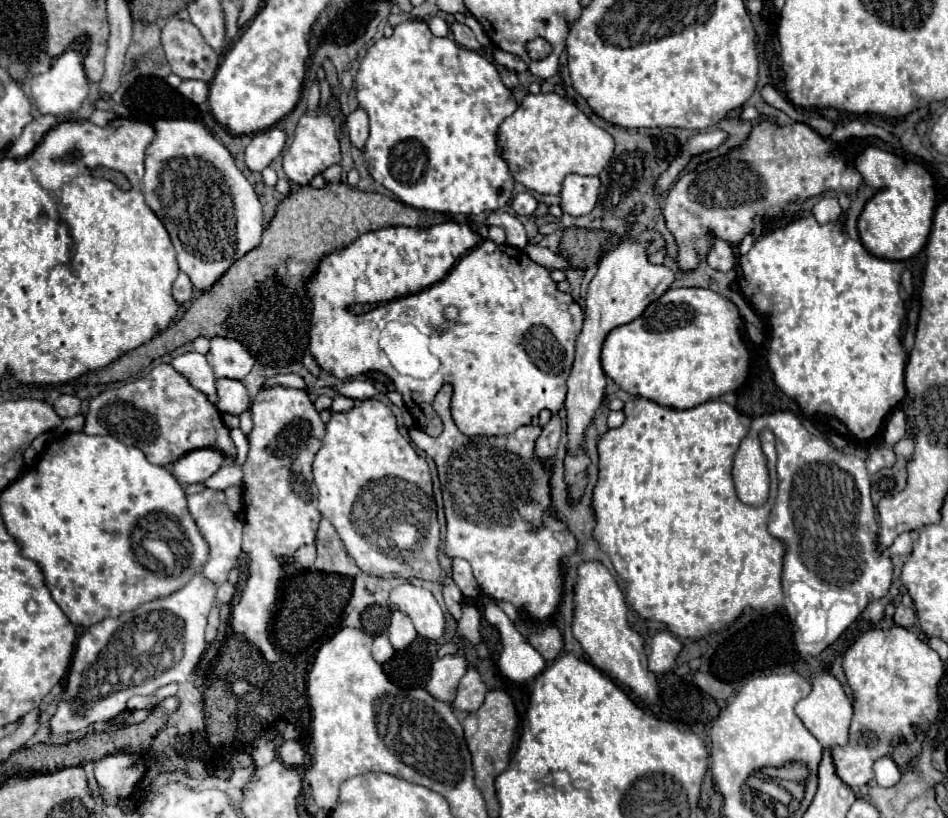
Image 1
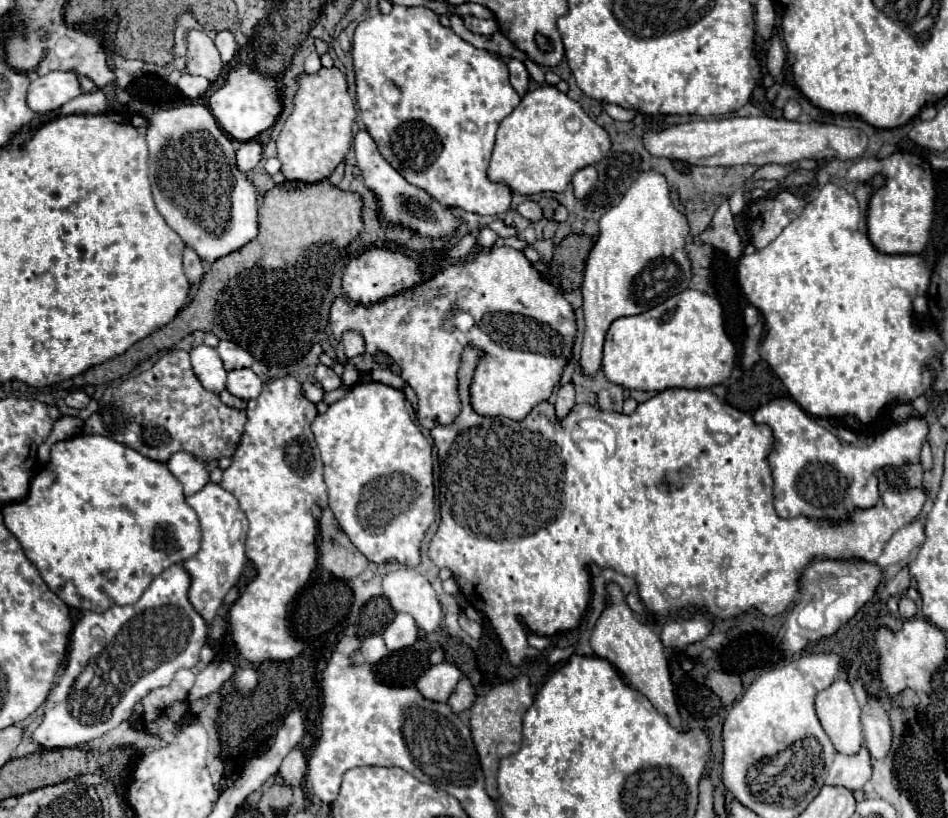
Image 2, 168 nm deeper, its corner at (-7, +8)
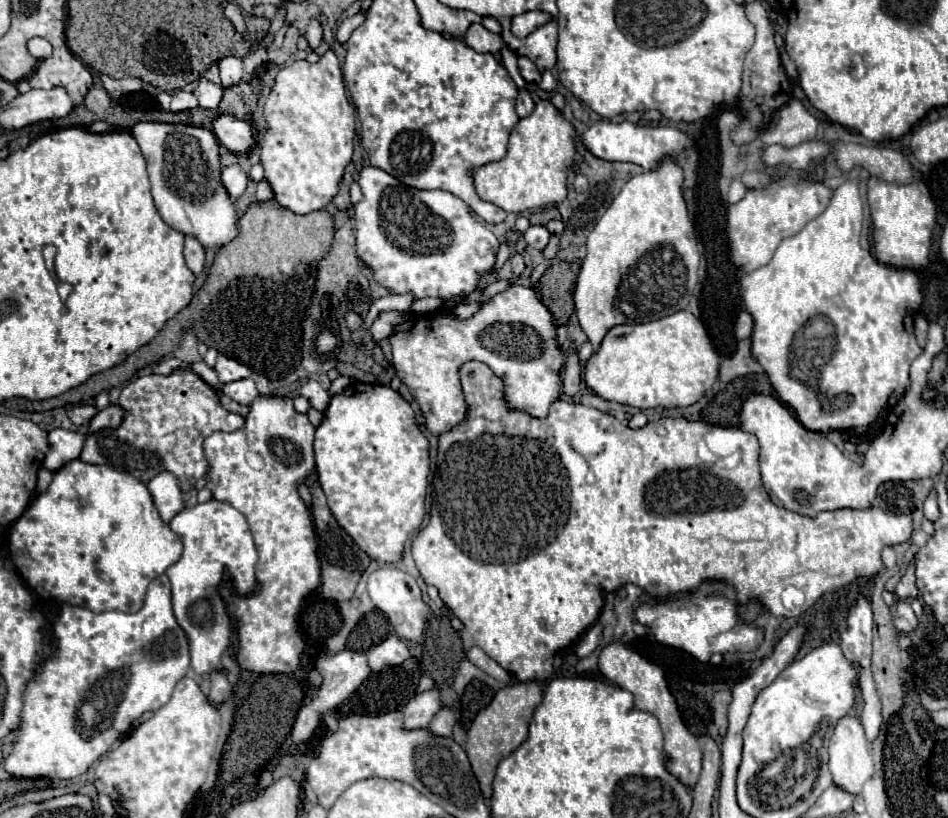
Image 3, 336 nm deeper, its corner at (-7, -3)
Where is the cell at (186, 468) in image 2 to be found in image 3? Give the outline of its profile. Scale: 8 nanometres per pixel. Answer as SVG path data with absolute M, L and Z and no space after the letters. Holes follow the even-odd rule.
M161 472L147 482L147 488L151 492L153 504L159 510L161 520L169 524L169 520L183 510L183 492L177 484L177 478L169 472Z

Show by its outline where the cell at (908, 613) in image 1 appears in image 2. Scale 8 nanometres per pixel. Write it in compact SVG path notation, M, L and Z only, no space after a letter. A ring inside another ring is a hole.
M905 595L905 597L901 597L901 601L899 601L899 613L901 613L901 617L903 617L903 619L915 617L915 613L917 613L915 603L913 603L907 595Z

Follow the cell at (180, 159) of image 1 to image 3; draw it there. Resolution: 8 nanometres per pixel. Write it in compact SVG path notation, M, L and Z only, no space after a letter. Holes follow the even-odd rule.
M139 122L131 128L147 162L151 194L161 218L175 230L195 236L205 248L219 248L237 236L237 212L219 176L219 142L207 128Z

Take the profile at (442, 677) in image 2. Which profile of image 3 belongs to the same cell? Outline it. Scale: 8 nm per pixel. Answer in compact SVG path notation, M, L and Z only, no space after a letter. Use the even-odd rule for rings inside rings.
M429 690L423 694L417 694L407 702L403 708L403 730L415 730L425 728L431 718L441 710L439 702L439 690Z

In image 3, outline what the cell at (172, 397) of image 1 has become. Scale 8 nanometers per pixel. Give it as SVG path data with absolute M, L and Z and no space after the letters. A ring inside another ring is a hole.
M175 370L169 376L149 374L129 382L119 396L119 406L127 410L123 424L117 430L89 434L79 460L109 464L145 484L159 472L171 472L179 480L181 492L195 488L195 482L207 472L203 440L215 430L233 432L245 424L243 416L227 412L217 392L189 370Z

